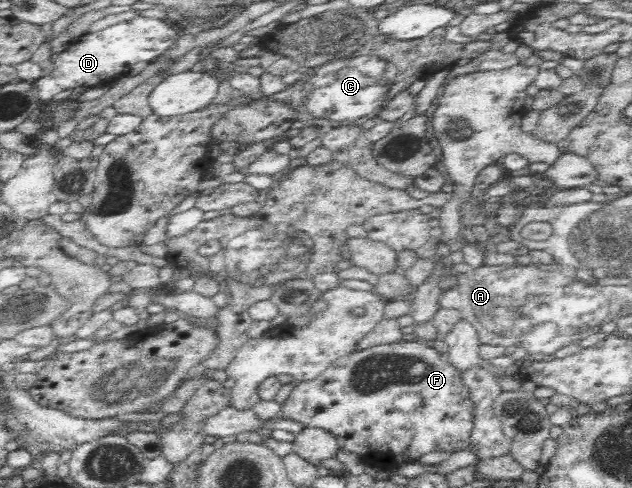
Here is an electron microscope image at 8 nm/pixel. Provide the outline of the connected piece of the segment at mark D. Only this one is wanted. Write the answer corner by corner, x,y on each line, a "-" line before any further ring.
137,16
130,22
120,21
103,30
84,34
70,42
67,48
53,59
54,69
44,77
35,80
37,99
41,106
50,104
52,98
62,90
72,90
78,86
106,85
127,75
138,62
152,63
165,53
176,41
179,31
173,25
160,19

